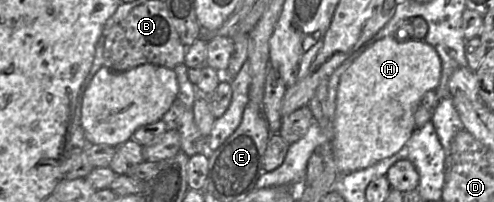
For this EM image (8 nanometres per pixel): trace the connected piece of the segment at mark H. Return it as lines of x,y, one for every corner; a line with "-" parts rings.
387,36
372,44
354,59
342,74
336,97
334,137
331,141
335,163
340,174
365,169
402,149
415,130
414,114
423,95
436,90
442,72
441,59
433,46
411,38
398,41

